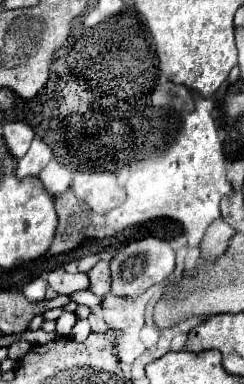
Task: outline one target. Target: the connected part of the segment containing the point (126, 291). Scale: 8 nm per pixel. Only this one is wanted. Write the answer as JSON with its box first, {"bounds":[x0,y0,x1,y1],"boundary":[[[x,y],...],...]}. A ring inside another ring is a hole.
{"bounds":[112,237,176,297],"boundary":[[[146,237],[140,241],[132,241],[126,247],[118,251],[118,255],[112,259],[112,293],[114,295],[128,295],[128,297],[140,297],[148,287],[164,281],[174,271],[174,259],[176,253],[170,247],[168,241]]]}

